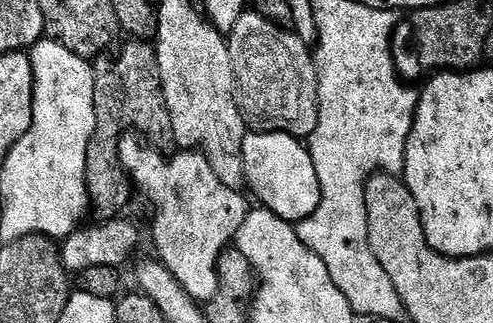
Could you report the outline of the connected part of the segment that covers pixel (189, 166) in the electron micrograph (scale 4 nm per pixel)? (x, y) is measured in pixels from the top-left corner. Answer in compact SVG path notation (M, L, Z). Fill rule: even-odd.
M138 135L123 136L118 143L118 162L126 170L133 188L137 192L139 189L154 208L150 233L154 236L157 260L188 291L190 298L199 303L211 301L218 294L218 261L237 238L248 204L239 190L220 183L202 153L178 151L169 161L142 145L142 141Z

